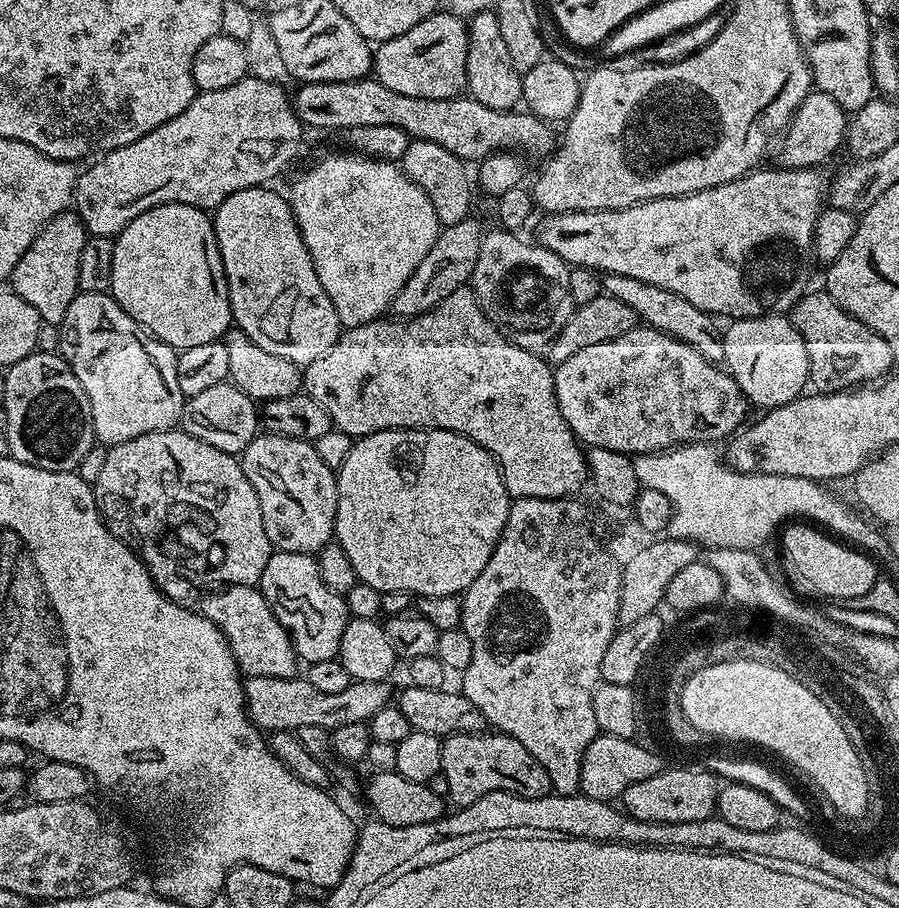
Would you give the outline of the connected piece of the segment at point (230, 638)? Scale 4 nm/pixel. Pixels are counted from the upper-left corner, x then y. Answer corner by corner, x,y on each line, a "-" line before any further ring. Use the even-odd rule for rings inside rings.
230,584
209,592
212,593
198,605
199,611
210,622
214,622
218,630
222,630
236,664
245,677
290,678
297,675
296,647
282,622
278,622
274,610
270,610
259,587
251,584

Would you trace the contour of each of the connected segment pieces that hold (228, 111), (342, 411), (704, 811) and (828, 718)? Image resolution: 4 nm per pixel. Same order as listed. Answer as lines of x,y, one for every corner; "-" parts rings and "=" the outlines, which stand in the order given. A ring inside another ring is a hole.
249,74
243,76
238,82
234,82
234,86
226,86
226,90
200,92
190,103
183,105
177,111
180,112
177,116
171,117
169,115
165,118
162,126
158,126
158,130
150,130
150,134
146,134
126,146
116,148
112,152
103,153
99,158
93,159
91,161
93,164
85,172
81,171
76,178
74,212
78,217
79,223
83,224
85,229
93,236
115,237
134,217
159,204
189,204
195,208
215,210
219,204
226,202
226,198
230,198
230,194
238,194
238,190
271,185
273,183
271,180
287,166
288,159
291,158
292,151
295,150
296,143
300,140
300,131
302,131
300,119
296,116
293,97
280,84
282,83
277,82
275,79
265,80
260,76
=
462,286
458,290
454,290
454,294
442,298
442,302
438,302
438,306
434,306
421,316
381,318
366,322
362,326
354,326
341,331
340,336
334,342
334,346
330,346
330,350
326,350
326,354
322,354
322,358
314,358
314,362
310,362
303,369
302,388
307,395
314,398
314,402
318,402
318,406
322,406
322,410
326,410
326,414
330,414
335,431
344,432
353,438
359,438
391,428
448,428
452,432
470,438
478,446
488,449
496,457
500,470
504,473
504,484
508,487
509,497
563,500
575,497
576,491
583,484
589,483
590,473
585,449
570,430
566,418
562,418
562,410
558,410
558,398
552,377
553,371
553,365
543,355
519,348
508,341
499,329
492,324
487,314
483,312
483,308
476,300
472,288
=
665,767
664,771
626,786
620,795
619,803
623,811
647,824
681,824
682,822
702,822
716,812
718,780
712,772
695,772
692,768
=
735,660
718,662
701,668
690,678
681,692
681,708
686,718
701,732
712,736
725,736
728,740
749,740
777,752
789,760
800,772
805,772
820,787
820,792
832,803
831,811
839,816
842,812
858,813
864,809
865,780
859,754
854,750
842,722
826,710
826,706
808,688
803,679
795,680
775,663

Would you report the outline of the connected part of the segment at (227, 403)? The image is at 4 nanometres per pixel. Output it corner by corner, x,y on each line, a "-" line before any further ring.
231,382
209,386
202,394
185,399
179,427
186,434
214,446
214,450
243,454
258,434
258,404

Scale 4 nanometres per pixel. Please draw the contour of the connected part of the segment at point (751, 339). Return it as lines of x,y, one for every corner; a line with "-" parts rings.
787,315
732,320
729,325
723,329
722,364
738,382
749,405
757,404
760,410
781,408
805,395
810,384
806,342
802,342
802,334
798,334

